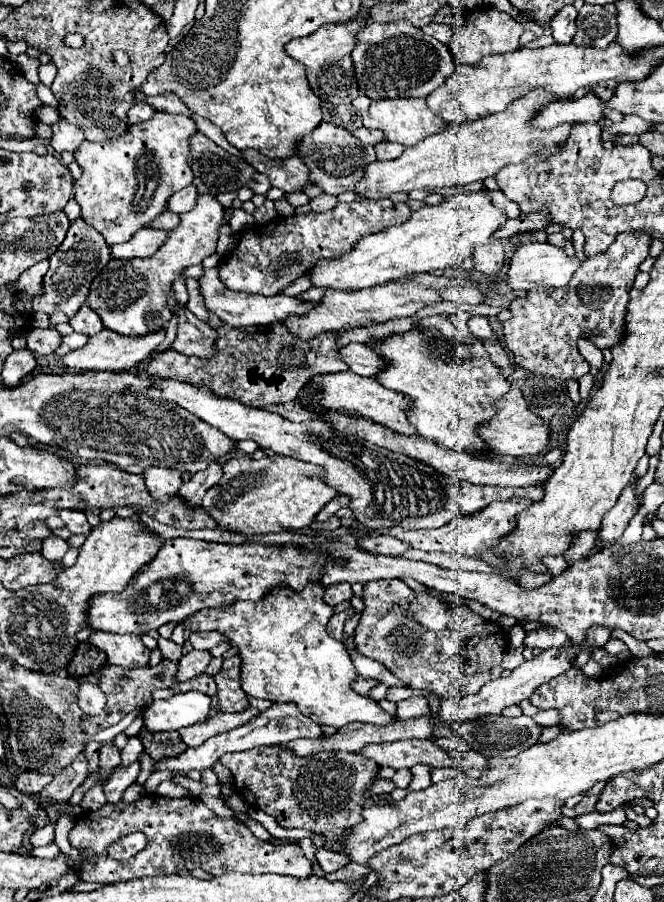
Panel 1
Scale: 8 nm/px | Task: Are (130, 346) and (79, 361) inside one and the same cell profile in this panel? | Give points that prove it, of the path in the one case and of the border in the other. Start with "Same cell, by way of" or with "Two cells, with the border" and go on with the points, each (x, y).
Same cell, by way of (104, 349)

